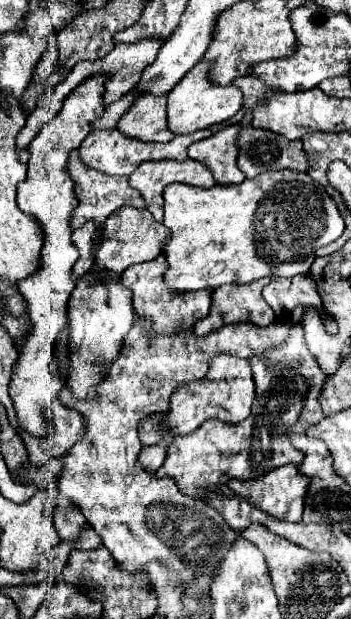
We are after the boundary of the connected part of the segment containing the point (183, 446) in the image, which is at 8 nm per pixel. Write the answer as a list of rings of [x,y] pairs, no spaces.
[[[263,353],[251,357],[251,367],[253,367],[253,381],[255,381],[255,407],[251,409],[251,415],[243,423],[213,423],[211,419],[199,427],[199,431],[193,431],[191,435],[181,435],[179,439],[171,441],[171,447],[167,447],[167,459],[163,467],[155,473],[157,477],[171,477],[175,479],[179,491],[183,491],[189,497],[201,497],[203,489],[213,489],[217,491],[219,485],[229,483],[231,479],[257,479],[265,475],[271,469],[277,469],[287,463],[301,463],[303,461],[303,451],[291,447],[291,439],[287,439],[287,431],[295,419],[299,419],[299,409],[303,409],[303,395],[307,393],[307,381],[297,375],[289,375],[283,379],[279,375],[279,363],[275,369],[269,369],[267,363],[263,363]]]

